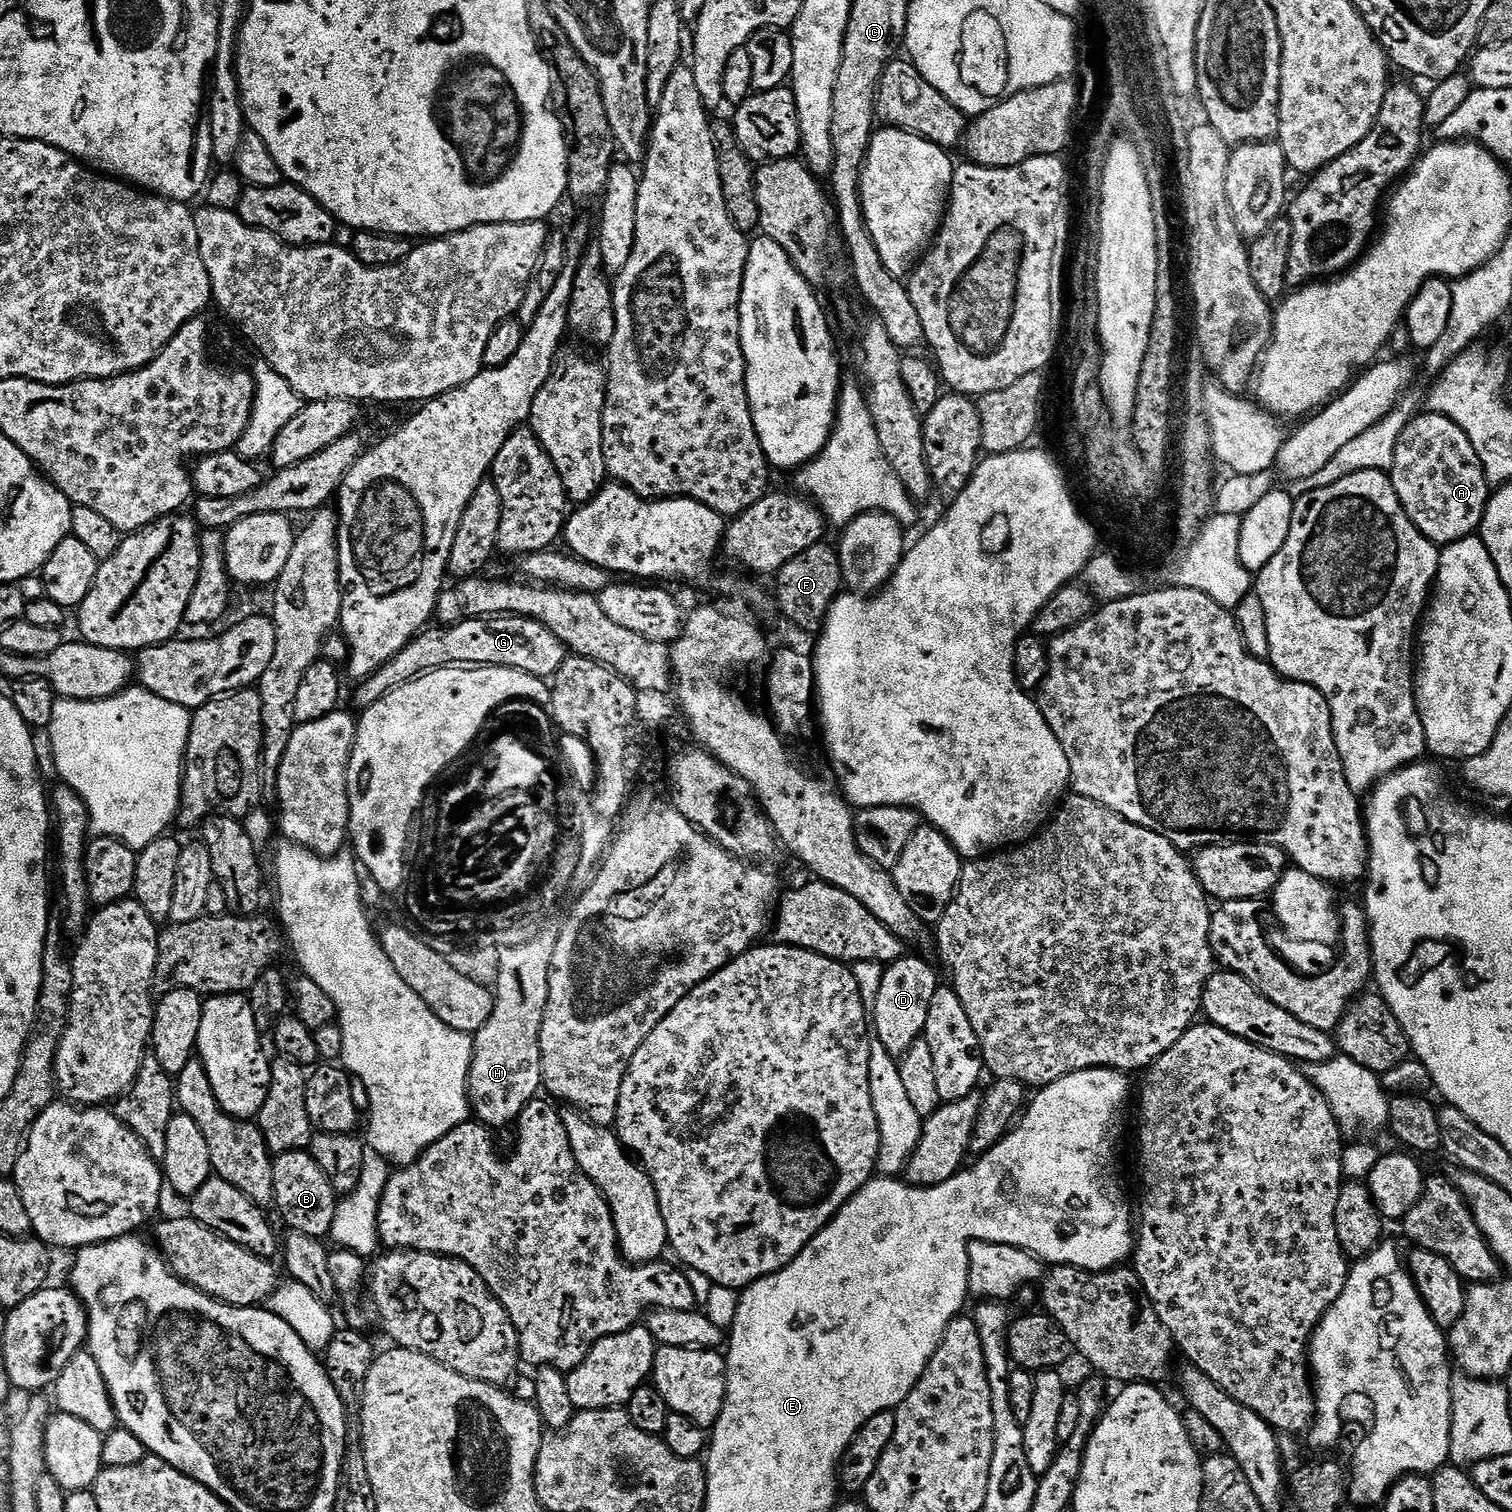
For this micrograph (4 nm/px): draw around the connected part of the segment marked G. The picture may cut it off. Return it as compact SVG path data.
M489 616L479 620L463 620L461 624L432 626L411 640L401 652L394 654L394 658L390 658L382 670L375 672L368 680L359 681L352 700L357 704L357 709L369 708L403 684L409 684L427 672L437 672L440 668L509 668L522 670L531 676L551 678L565 658L564 643L534 618Z

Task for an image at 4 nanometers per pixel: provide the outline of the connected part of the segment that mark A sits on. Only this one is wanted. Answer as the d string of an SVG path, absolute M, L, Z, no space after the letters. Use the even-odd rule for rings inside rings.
M1429 411L1415 415L1398 438L1390 475L1410 522L1437 546L1473 535L1484 520L1490 495L1488 479L1470 438L1450 418Z

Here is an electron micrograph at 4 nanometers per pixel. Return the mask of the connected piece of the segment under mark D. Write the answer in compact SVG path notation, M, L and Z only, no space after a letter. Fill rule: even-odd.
M911 954L901 956L884 968L877 1001L870 1009L870 1024L875 1039L880 1040L892 1056L904 1056L906 1050L910 1050L910 1046L923 1037L926 1014L930 1014L930 1002L934 999L937 987L935 970L926 961Z

